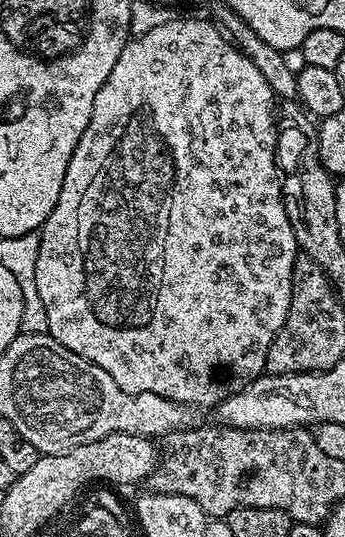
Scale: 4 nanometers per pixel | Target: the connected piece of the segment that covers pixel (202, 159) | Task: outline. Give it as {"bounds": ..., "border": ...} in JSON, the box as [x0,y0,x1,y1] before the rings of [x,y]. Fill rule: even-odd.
{"bounds":[34,18,298,408],"border":[[[176,18],[150,28],[144,35],[133,37],[122,48],[122,56],[118,56],[118,64],[106,76],[106,84],[98,88],[98,96],[94,96],[94,112],[90,112],[90,124],[86,124],[86,132],[82,132],[82,140],[74,148],[70,156],[70,164],[66,164],[66,176],[62,180],[62,192],[58,192],[58,204],[54,204],[54,212],[40,227],[40,247],[38,248],[38,265],[34,267],[34,284],[38,284],[38,296],[42,296],[42,308],[46,308],[48,333],[58,344],[70,348],[70,352],[78,352],[86,360],[98,364],[110,376],[114,376],[114,384],[131,394],[138,392],[154,392],[154,396],[162,396],[166,400],[181,402],[183,406],[209,406],[215,408],[226,401],[232,394],[246,388],[254,379],[265,373],[266,356],[270,352],[270,344],[274,344],[274,336],[278,336],[278,328],[286,320],[286,312],[290,312],[292,299],[292,273],[294,260],[298,257],[298,247],[294,228],[290,228],[290,216],[286,216],[284,207],[284,187],[282,185],[281,167],[278,165],[278,137],[276,138],[276,114],[278,118],[278,99],[270,84],[266,82],[257,65],[226,37],[224,30],[215,21],[207,22],[204,18]]]}

